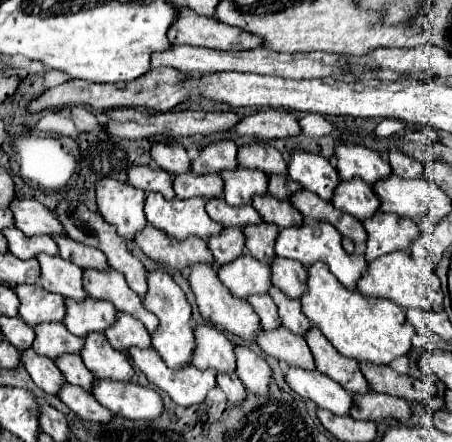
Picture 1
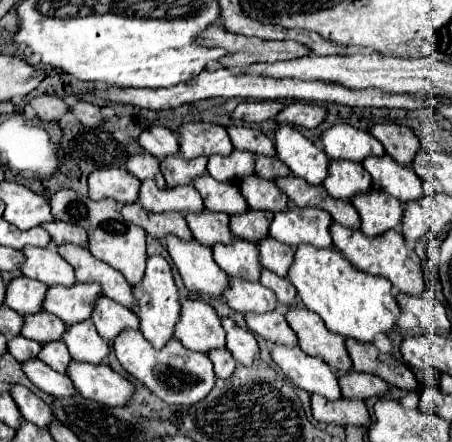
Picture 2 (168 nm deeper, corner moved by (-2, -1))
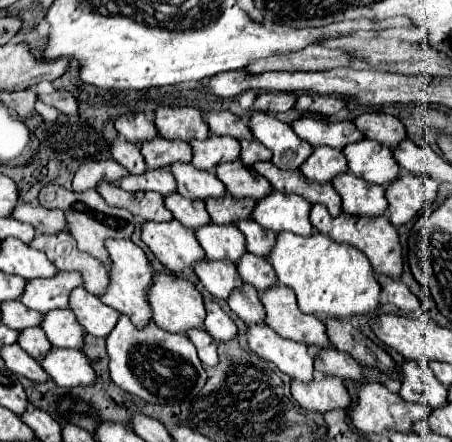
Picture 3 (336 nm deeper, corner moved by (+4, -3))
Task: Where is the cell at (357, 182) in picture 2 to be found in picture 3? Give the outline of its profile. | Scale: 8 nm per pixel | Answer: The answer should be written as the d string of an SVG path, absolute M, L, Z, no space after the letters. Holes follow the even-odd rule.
M330 146L314 148L314 154L302 164L302 174L318 184L328 184L336 176L348 172L348 160L342 150Z

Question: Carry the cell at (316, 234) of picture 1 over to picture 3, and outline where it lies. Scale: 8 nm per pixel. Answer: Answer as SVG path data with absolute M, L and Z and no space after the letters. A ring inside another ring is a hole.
M272 192L270 196L258 200L254 208L254 220L272 232L292 232L300 236L310 236L314 232L310 222L310 202L296 194Z

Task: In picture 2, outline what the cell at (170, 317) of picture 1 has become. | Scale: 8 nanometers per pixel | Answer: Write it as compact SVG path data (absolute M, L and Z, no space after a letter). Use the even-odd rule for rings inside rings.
M148 256L146 258L144 276L142 276L140 284L132 286L132 294L136 298L136 308L132 312L136 312L136 316L140 316L140 332L154 348L162 348L174 336L174 326L180 316L178 288L174 284L172 270L162 256Z

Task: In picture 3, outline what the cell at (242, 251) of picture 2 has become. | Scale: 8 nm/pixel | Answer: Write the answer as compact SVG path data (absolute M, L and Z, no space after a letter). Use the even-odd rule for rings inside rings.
M206 224L196 230L196 238L204 248L208 260L230 260L238 264L238 260L246 254L246 240L234 224Z

